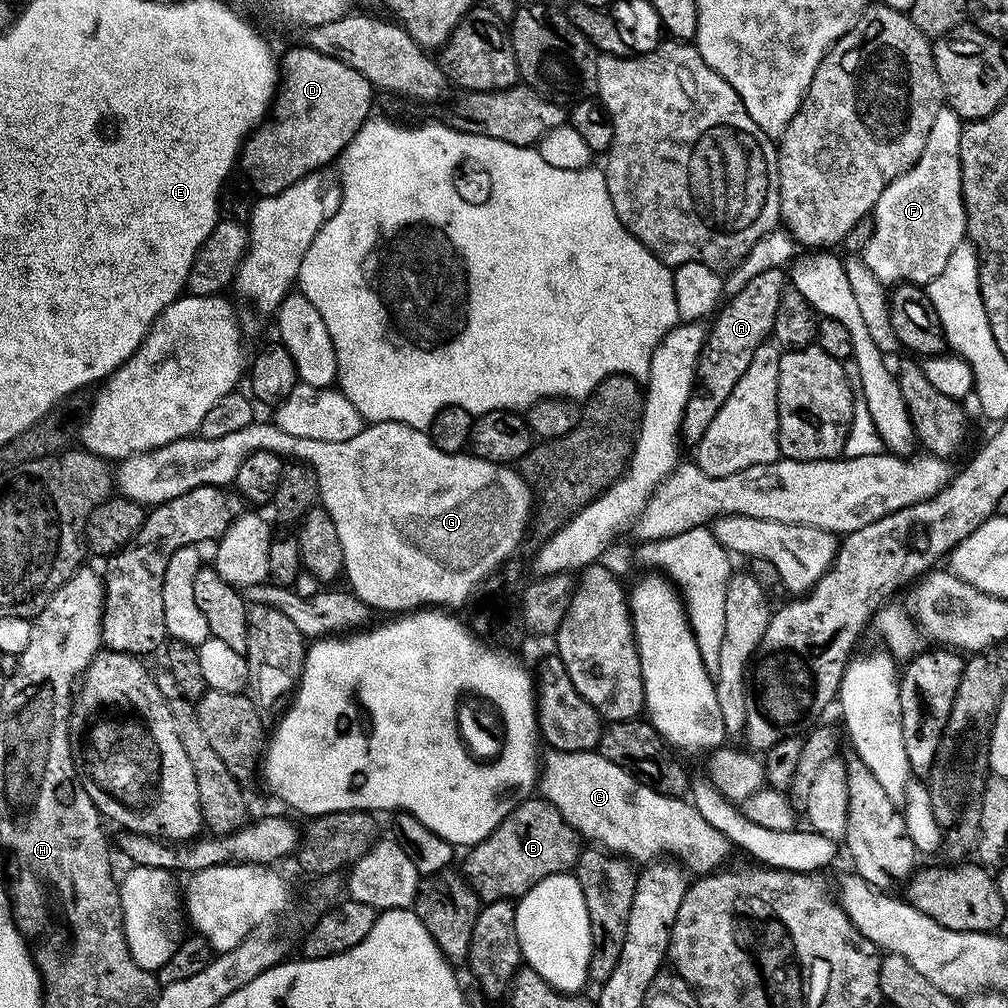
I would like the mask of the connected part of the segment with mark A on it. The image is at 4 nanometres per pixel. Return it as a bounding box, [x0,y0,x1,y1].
[680,268,785,446]

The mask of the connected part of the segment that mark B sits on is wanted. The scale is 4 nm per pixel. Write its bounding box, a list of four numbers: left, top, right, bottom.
[463,798,582,901]

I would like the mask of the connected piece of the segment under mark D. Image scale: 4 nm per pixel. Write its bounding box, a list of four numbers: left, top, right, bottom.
[238,46,374,196]

